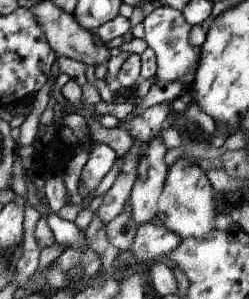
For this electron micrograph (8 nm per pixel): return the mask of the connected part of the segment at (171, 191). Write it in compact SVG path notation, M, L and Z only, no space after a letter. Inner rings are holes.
M182 156L169 166L165 184L157 201L157 216L162 225L171 232L184 238L204 238L214 232L217 220L215 191L210 186L206 172L191 156Z

